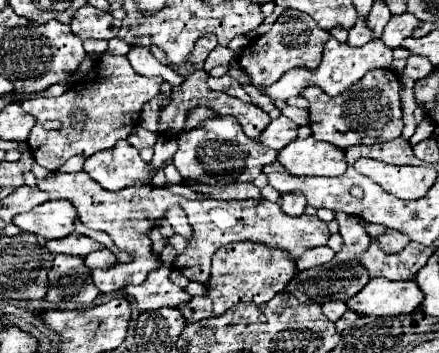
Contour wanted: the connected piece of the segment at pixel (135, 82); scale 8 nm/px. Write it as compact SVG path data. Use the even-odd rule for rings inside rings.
M102 54L96 60L94 68L62 96L24 100L22 102L24 112L34 114L34 118L38 120L28 140L34 160L52 172L52 170L58 170L58 166L62 166L68 158L76 154L92 156L100 150L112 148L112 142L126 138L138 126L142 106L160 94L162 82L164 82L162 78L144 78L136 74L126 56ZM96 66L98 66L98 74L96 74ZM75 110L84 111L86 120L83 122L72 120L71 113ZM53 120L60 120L64 128L60 130L44 128L46 122Z

